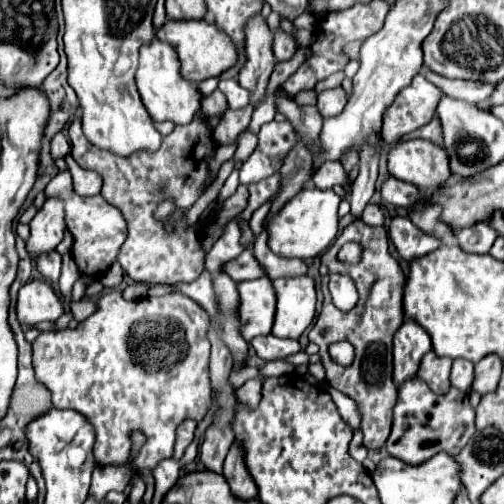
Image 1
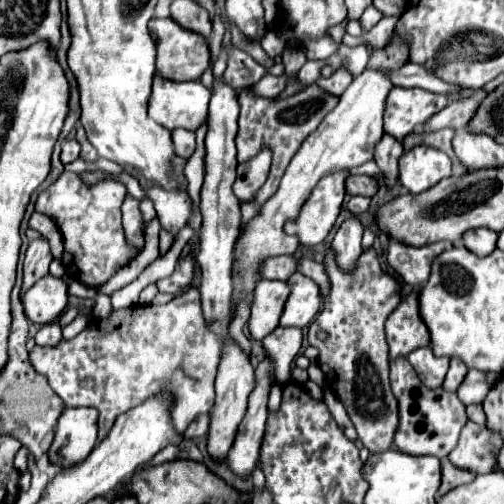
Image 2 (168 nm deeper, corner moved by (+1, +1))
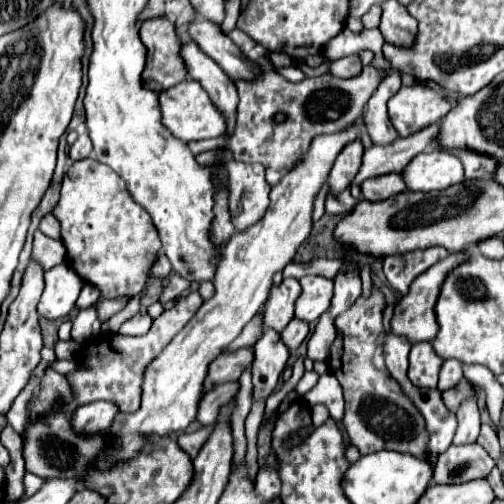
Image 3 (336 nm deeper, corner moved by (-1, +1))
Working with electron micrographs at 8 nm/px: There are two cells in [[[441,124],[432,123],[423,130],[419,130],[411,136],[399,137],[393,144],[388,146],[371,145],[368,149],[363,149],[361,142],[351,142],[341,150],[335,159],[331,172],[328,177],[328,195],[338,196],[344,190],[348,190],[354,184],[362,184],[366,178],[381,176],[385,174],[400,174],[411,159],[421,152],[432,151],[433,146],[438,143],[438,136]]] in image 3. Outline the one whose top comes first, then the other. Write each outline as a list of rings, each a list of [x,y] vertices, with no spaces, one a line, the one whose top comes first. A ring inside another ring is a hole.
[[[432,123],[411,136],[399,137],[388,146],[371,145],[364,149],[362,163],[354,184],[362,184],[366,178],[385,174],[400,174],[411,159],[421,152],[432,151],[438,143],[441,124]]]
[[[358,141],[348,143],[348,146],[341,150],[329,173],[328,195],[338,196],[350,188],[361,167],[362,154],[364,149]]]

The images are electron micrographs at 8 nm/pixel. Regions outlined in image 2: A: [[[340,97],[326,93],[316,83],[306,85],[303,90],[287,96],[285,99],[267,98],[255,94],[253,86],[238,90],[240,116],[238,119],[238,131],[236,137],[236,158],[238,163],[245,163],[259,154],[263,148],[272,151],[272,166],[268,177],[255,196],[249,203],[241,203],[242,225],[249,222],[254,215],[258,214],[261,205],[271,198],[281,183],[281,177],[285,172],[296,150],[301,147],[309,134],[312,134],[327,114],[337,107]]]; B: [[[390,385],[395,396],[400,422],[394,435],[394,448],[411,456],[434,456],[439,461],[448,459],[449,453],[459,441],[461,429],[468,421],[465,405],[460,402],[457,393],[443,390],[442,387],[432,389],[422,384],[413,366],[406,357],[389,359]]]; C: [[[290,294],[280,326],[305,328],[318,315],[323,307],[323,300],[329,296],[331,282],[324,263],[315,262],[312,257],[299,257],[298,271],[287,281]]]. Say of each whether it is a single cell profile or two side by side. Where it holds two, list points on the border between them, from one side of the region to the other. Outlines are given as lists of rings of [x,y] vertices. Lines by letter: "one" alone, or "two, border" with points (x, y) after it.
A: one
B: one
C: two, border (297, 271), (307, 275), (315, 282), (323, 299)

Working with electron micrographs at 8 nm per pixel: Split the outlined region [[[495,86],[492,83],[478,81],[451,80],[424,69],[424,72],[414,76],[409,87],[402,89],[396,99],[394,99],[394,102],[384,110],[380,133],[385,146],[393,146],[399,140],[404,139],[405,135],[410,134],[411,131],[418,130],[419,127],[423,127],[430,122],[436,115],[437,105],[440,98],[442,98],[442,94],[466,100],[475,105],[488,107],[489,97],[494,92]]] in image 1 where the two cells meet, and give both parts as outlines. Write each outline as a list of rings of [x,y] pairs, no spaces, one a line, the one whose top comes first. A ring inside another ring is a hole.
[[[424,69],[424,74],[428,81],[443,91],[443,94],[483,107],[488,107],[489,97],[491,97],[496,86],[492,83],[478,81],[451,80],[427,69]]]
[[[424,72],[415,75],[409,87],[402,89],[384,110],[380,133],[385,146],[393,146],[411,131],[430,122],[442,94],[439,87],[426,79]]]

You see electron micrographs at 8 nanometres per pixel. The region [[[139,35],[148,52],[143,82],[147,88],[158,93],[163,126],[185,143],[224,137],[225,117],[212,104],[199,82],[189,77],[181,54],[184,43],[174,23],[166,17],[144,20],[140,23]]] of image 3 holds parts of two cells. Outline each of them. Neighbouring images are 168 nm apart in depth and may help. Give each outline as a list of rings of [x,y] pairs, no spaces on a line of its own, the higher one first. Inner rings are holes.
[[[166,17],[151,18],[140,23],[139,32],[143,45],[147,47],[147,64],[143,71],[144,85],[155,93],[163,92],[189,78],[183,55],[183,40],[177,34],[176,26]]]
[[[189,77],[184,82],[163,90],[163,92],[158,93],[158,100],[162,124],[175,138],[187,143],[224,137],[226,131],[225,117],[212,104],[204,88],[194,79]]]

